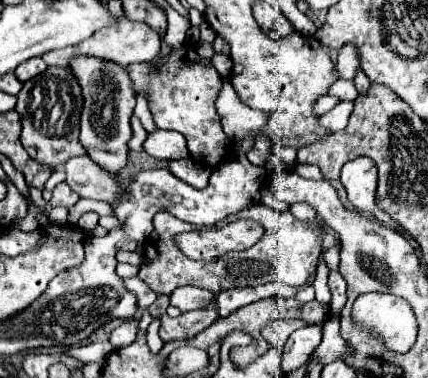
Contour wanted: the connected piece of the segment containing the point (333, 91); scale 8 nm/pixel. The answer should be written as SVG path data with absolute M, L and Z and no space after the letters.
M343 79L336 81L336 83L330 87L328 94L338 97L340 101L354 101L359 95L353 82Z

